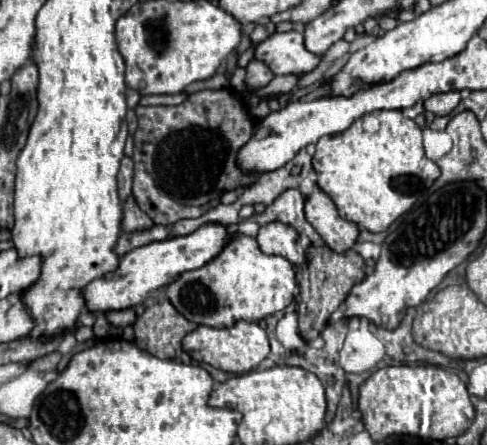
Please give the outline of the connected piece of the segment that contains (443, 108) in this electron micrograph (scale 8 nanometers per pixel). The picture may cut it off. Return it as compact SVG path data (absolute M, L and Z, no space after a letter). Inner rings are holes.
M458 91L438 93L438 95L432 95L424 101L424 109L434 113L434 115L450 115L458 103L460 103L460 93Z

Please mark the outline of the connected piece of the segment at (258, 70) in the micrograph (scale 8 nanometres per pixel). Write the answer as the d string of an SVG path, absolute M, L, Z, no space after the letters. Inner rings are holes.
M252 59L246 65L246 83L248 83L248 87L264 87L264 85L270 83L270 79L274 79L274 73L260 59Z

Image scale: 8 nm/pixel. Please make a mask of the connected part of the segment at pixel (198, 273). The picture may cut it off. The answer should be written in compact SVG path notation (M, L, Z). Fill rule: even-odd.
M234 235L224 249L204 267L182 273L166 289L170 303L192 323L208 327L232 327L232 321L262 321L264 317L286 309L296 291L296 275L288 259L270 257L260 251L258 241L246 235Z

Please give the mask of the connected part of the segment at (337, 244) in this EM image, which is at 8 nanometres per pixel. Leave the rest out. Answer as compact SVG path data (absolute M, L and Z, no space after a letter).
M314 185L312 193L306 197L304 213L310 225L318 231L318 235L326 241L332 251L344 253L354 247L358 237L358 225L344 221L338 215L332 199L318 185Z

